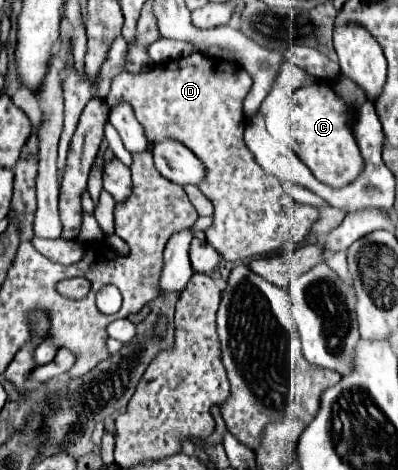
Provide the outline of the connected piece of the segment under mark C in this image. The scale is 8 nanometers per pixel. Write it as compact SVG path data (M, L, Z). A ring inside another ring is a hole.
M325 81L307 85L291 96L275 93L271 87L259 113L265 117L271 138L282 139L283 145L291 147L291 151L311 169L317 181L329 187L345 187L361 173L363 159L351 129L353 113Z

